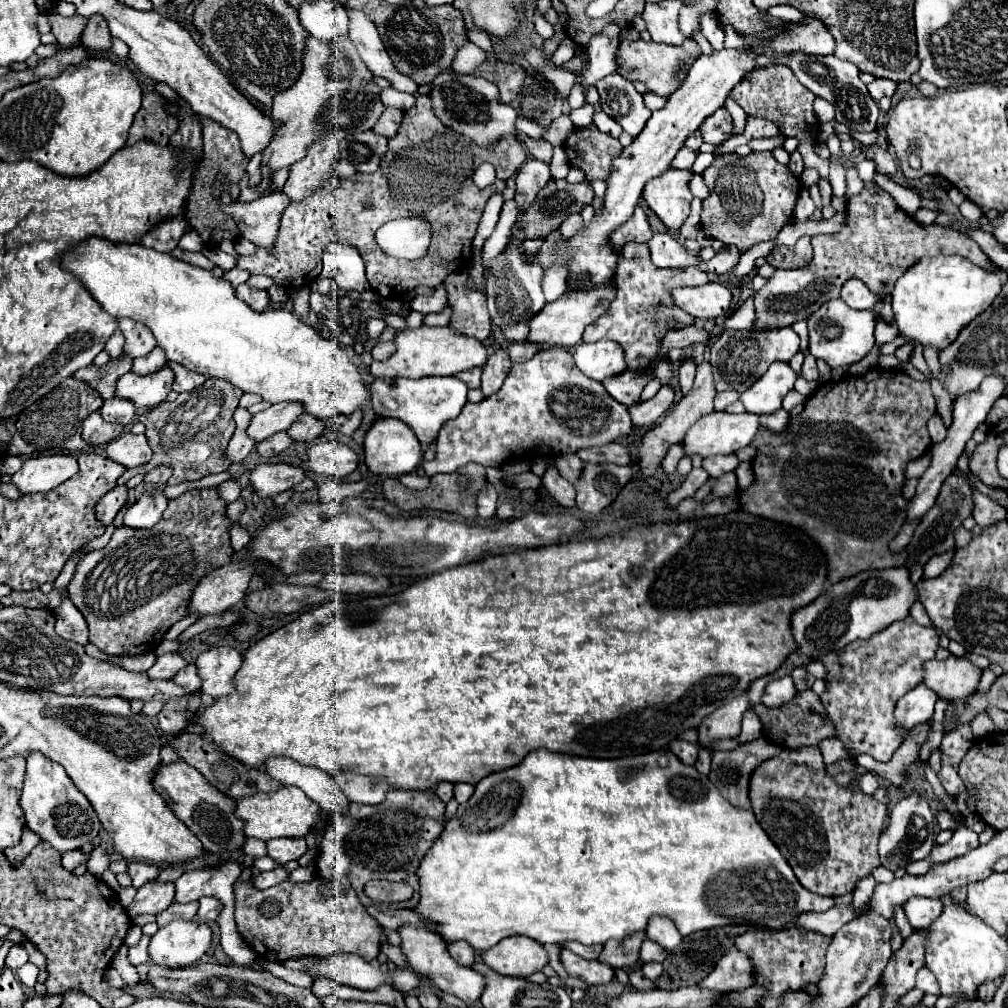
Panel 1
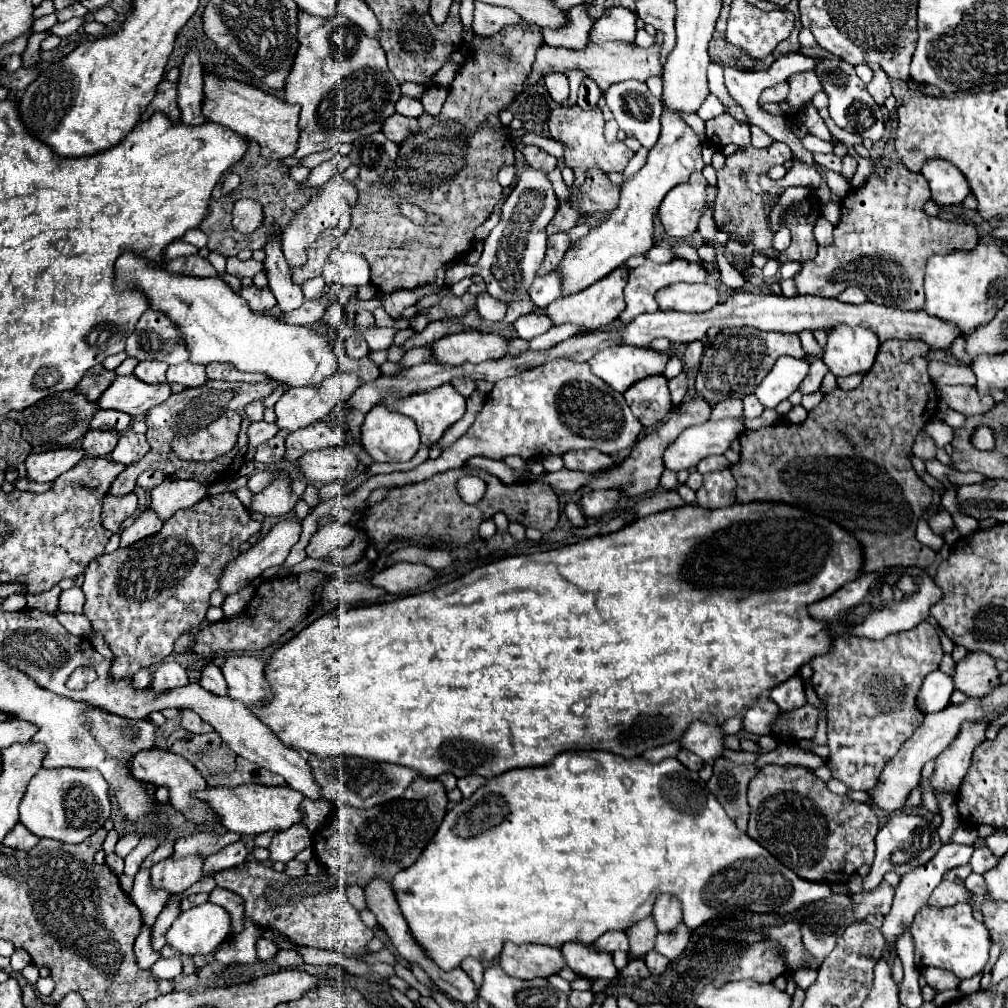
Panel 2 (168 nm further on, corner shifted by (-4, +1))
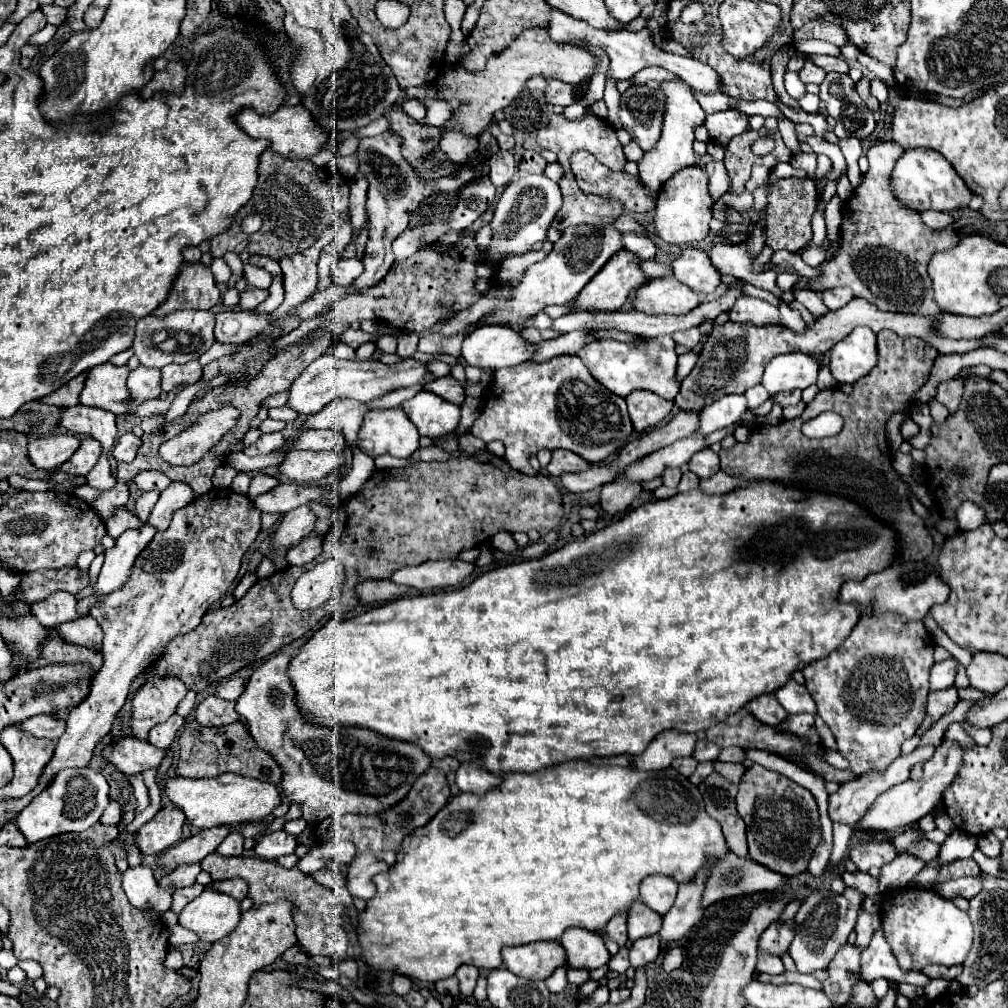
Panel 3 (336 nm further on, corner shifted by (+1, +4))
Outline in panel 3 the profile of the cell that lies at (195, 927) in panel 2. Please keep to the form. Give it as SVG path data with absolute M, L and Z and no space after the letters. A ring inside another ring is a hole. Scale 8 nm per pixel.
M203 890L203 894L189 902L179 914L179 924L197 932L203 942L213 944L235 930L241 918L239 906L241 902L229 898L229 894Z

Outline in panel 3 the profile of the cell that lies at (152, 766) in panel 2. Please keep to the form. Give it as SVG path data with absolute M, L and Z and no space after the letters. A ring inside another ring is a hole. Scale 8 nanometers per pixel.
M123 738L119 742L107 744L103 750L103 760L113 764L123 774L137 774L149 768L157 768L165 758L165 750L151 746L149 742L141 742L137 738Z

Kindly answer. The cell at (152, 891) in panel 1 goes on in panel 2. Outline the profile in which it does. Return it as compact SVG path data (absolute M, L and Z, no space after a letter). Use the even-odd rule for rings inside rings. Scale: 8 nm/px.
M168 857L150 869L150 883L154 889L164 889L170 895L186 891L200 879L202 863L200 857L186 857L180 861Z

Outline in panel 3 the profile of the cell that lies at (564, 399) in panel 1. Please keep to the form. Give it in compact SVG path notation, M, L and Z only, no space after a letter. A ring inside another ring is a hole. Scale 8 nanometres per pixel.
M563 354L549 362L523 362L497 370L483 410L471 426L471 434L485 444L501 440L507 448L507 462L523 474L533 474L529 466L531 452L565 448L589 464L597 464L629 442L633 426L625 400L609 394L607 388L589 374L581 358ZM597 422L605 422L607 428L599 430Z

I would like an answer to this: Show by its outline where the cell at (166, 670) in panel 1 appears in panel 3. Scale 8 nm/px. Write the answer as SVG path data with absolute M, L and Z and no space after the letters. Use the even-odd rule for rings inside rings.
M151 678L131 700L129 726L133 736L147 742L149 730L175 714L177 704L185 698L187 688L177 678Z

